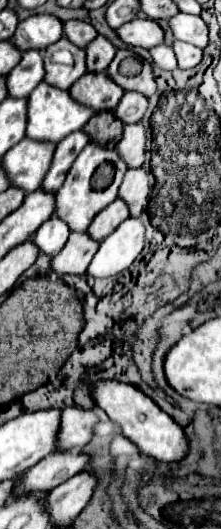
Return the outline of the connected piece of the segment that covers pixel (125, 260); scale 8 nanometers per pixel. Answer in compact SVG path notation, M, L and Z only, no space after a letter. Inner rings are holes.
M126 218L108 238L100 242L96 256L88 266L94 278L116 276L126 270L144 248L144 226L138 218Z

